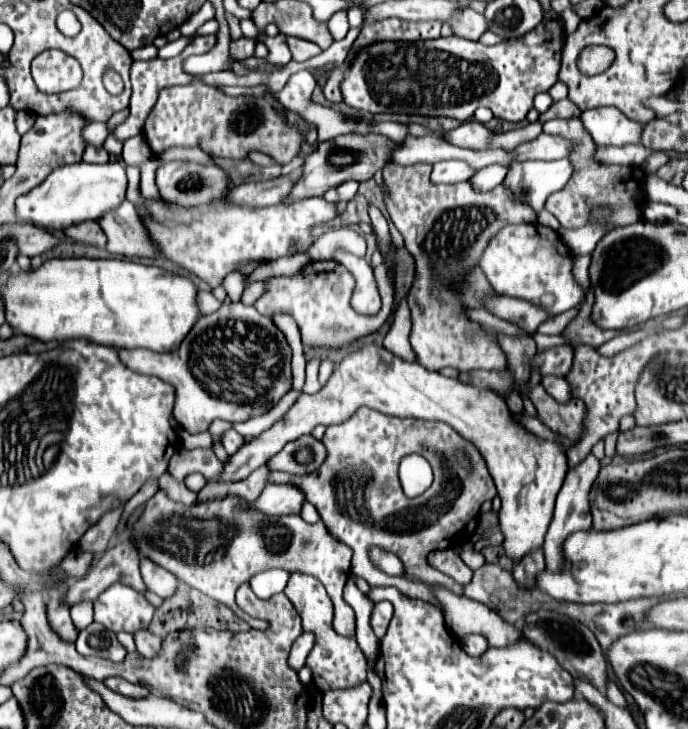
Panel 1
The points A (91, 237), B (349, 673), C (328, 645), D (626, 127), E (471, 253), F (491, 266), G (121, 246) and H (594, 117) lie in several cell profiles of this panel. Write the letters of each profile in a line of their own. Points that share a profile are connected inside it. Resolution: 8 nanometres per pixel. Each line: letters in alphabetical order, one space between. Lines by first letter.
A
B C
D H
E
F
G

